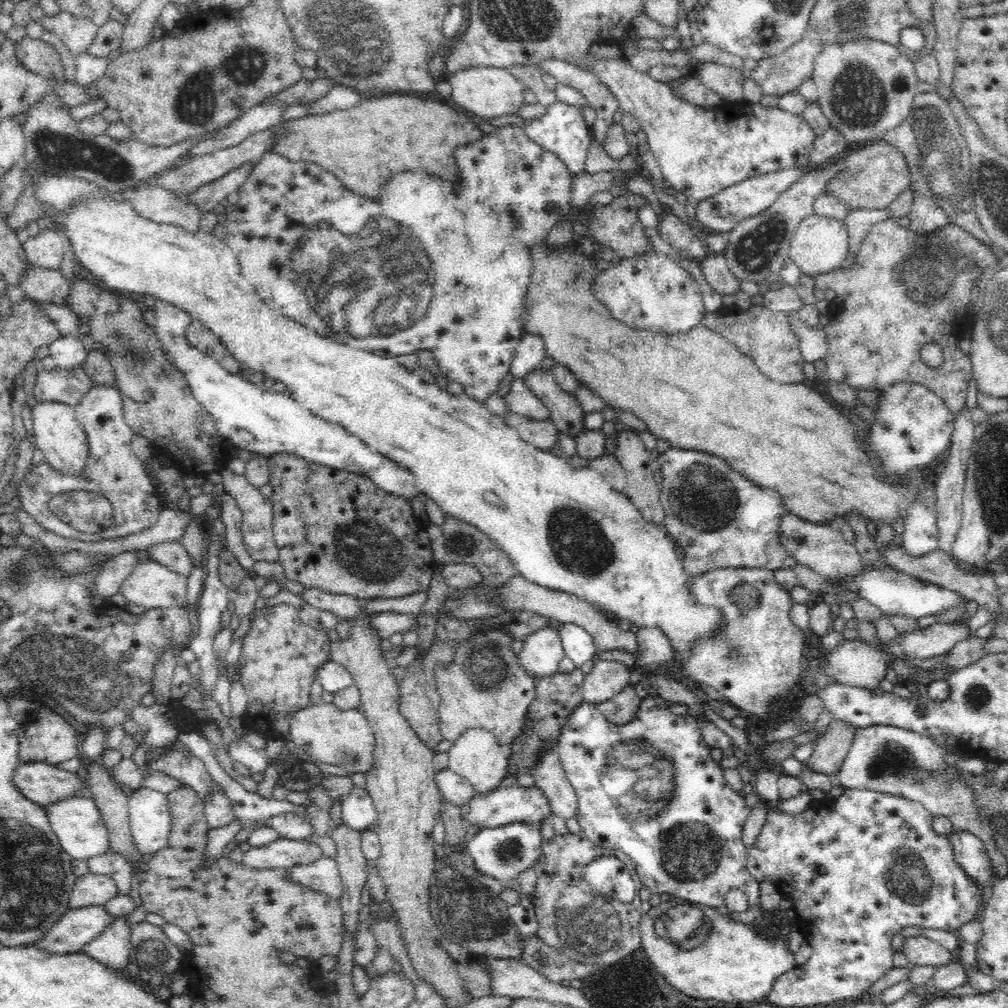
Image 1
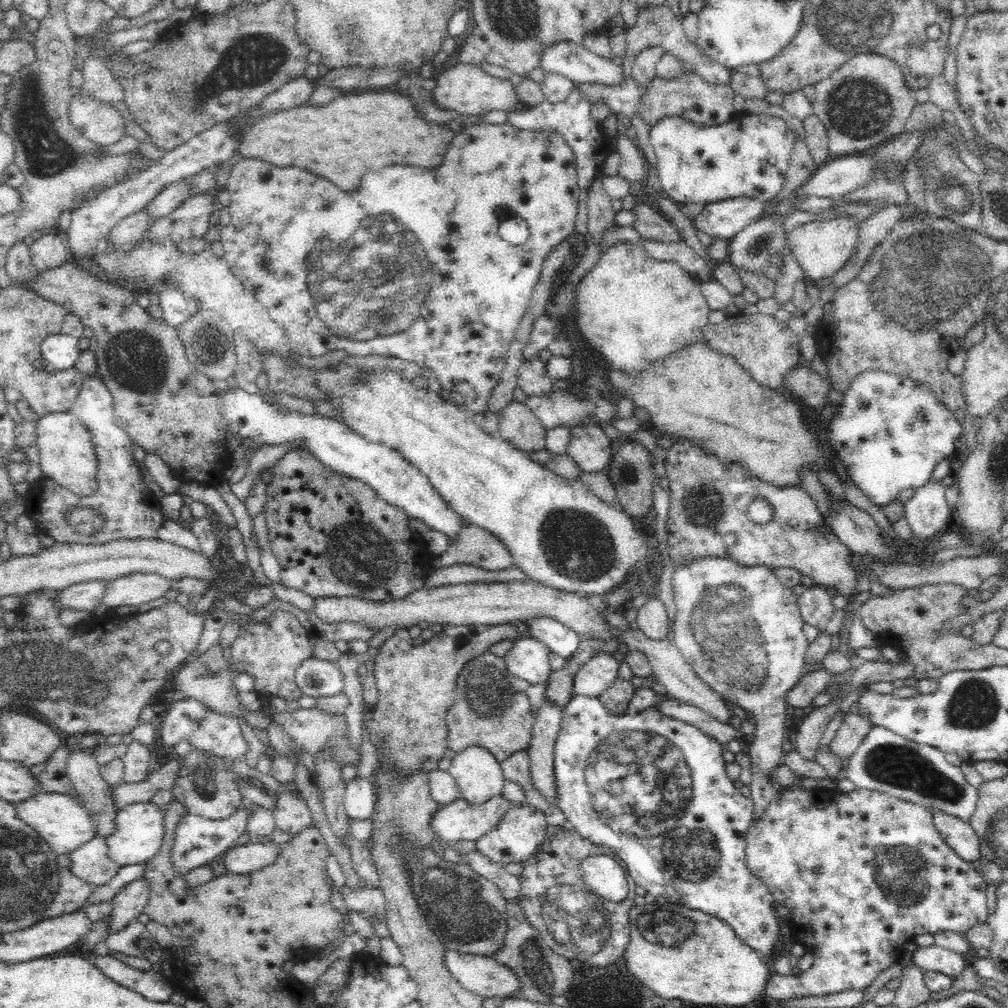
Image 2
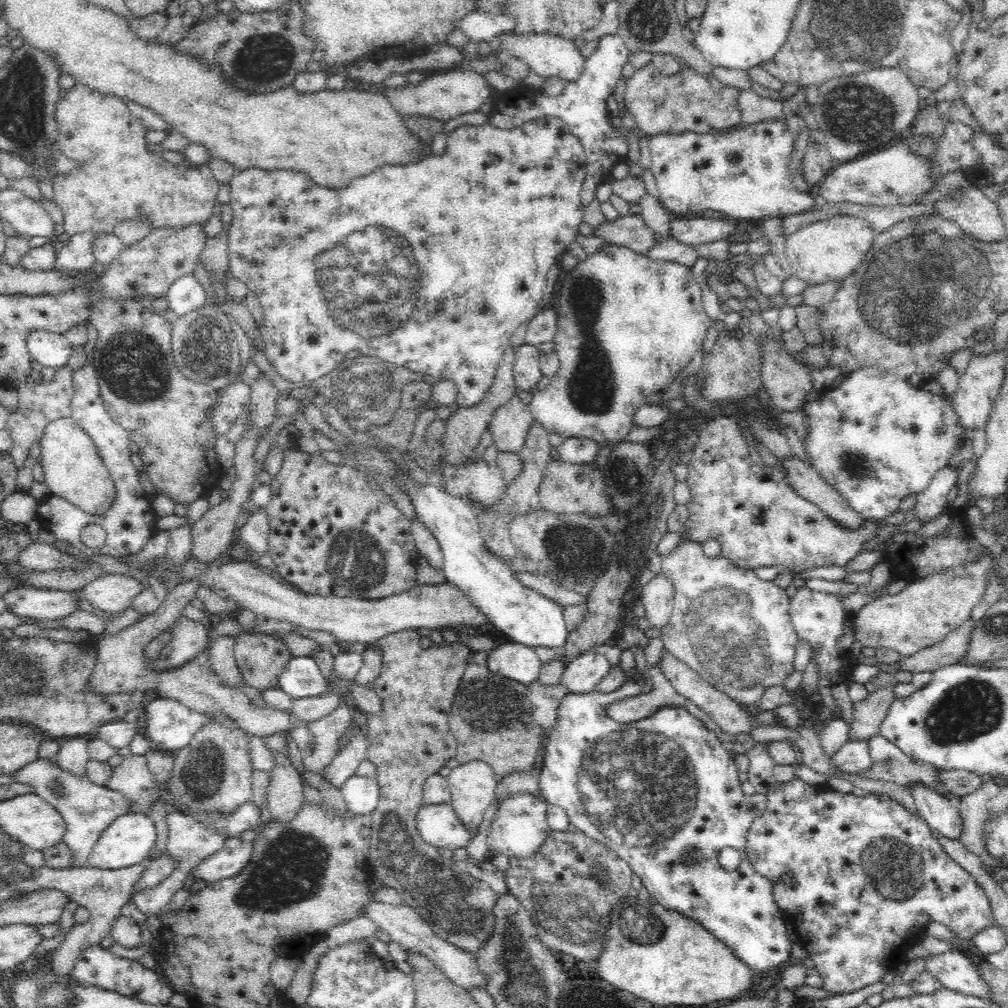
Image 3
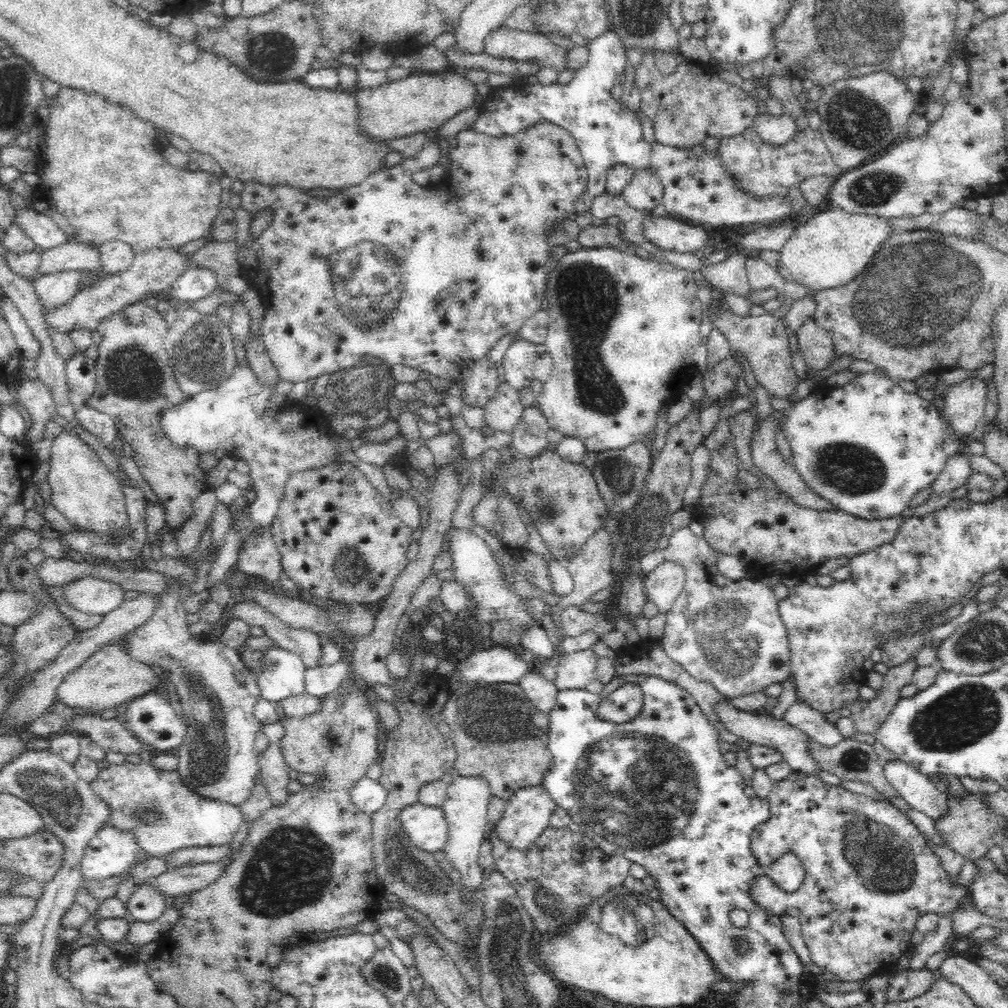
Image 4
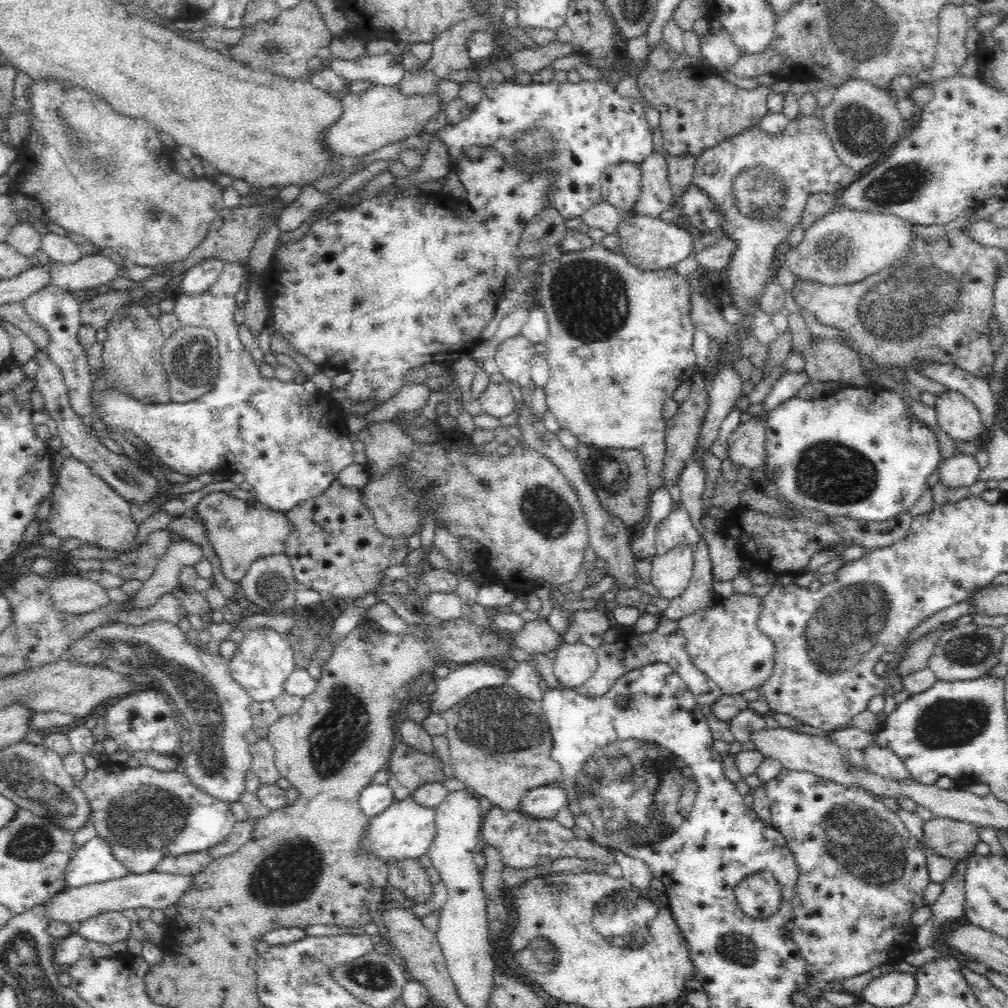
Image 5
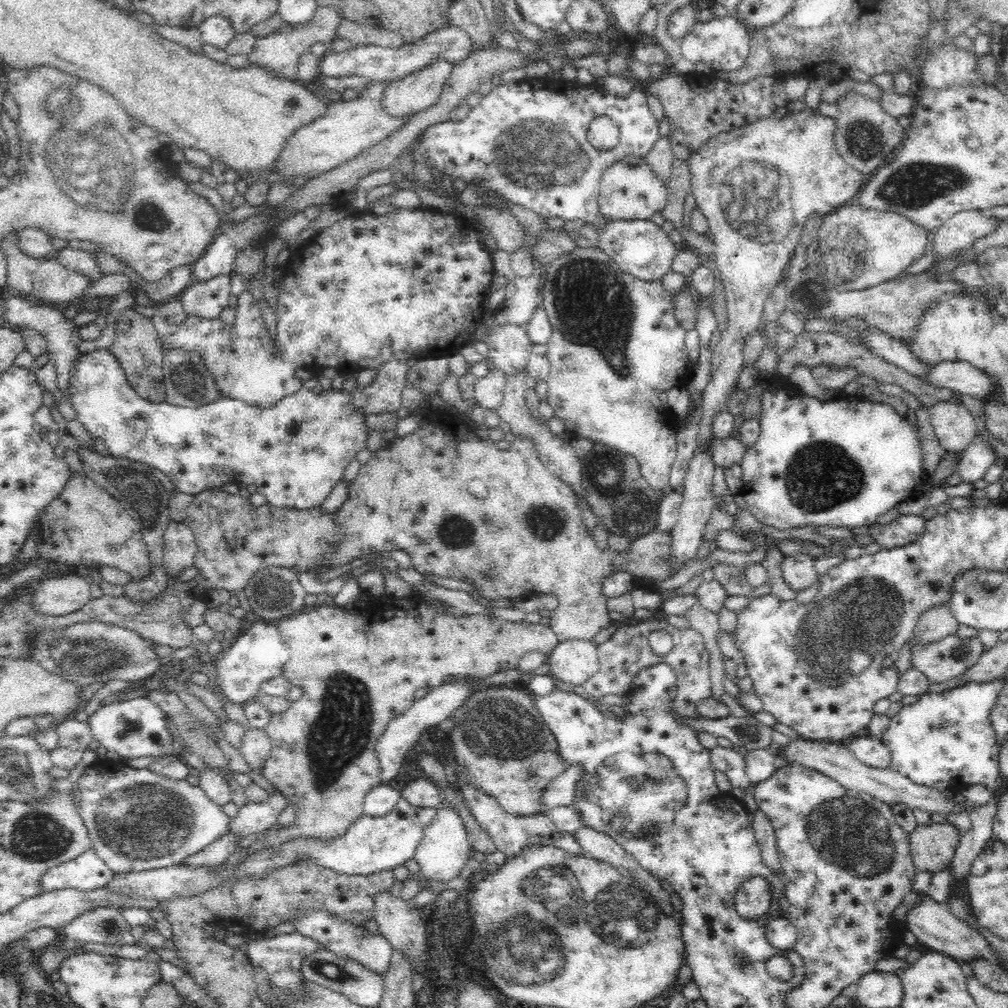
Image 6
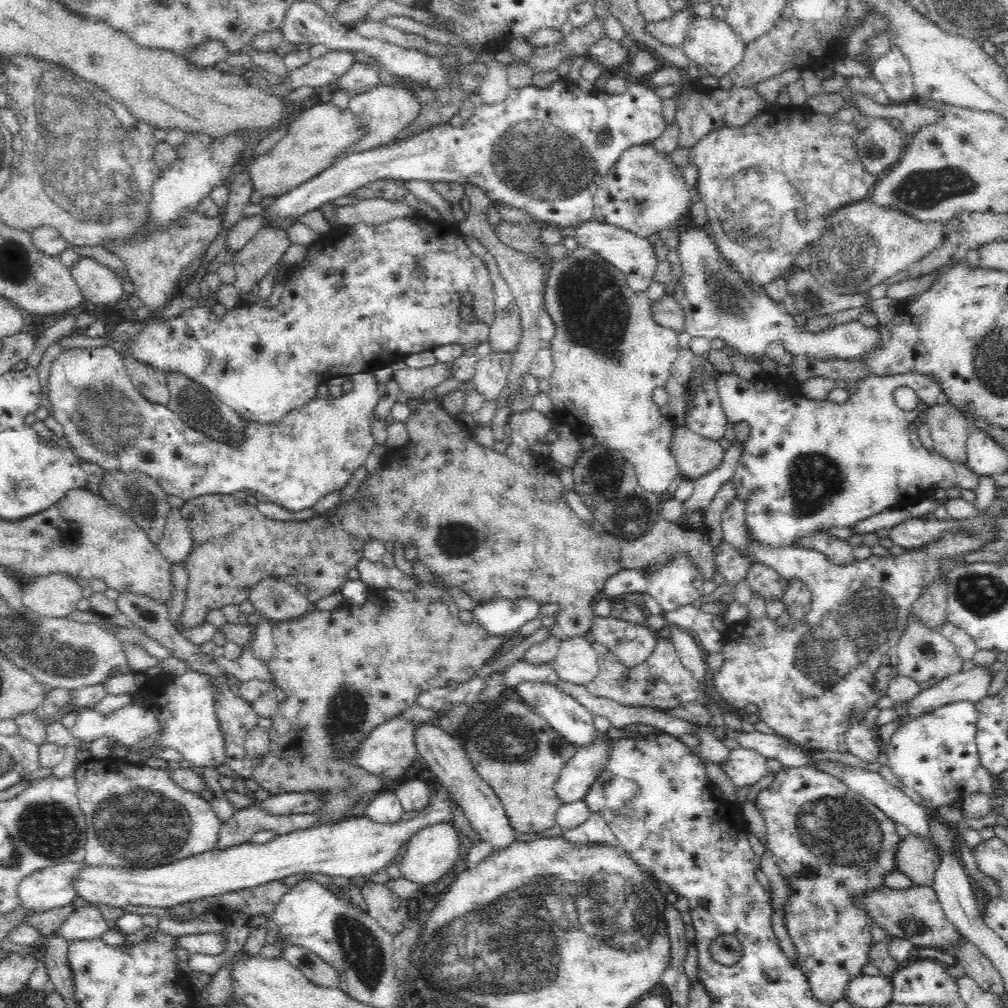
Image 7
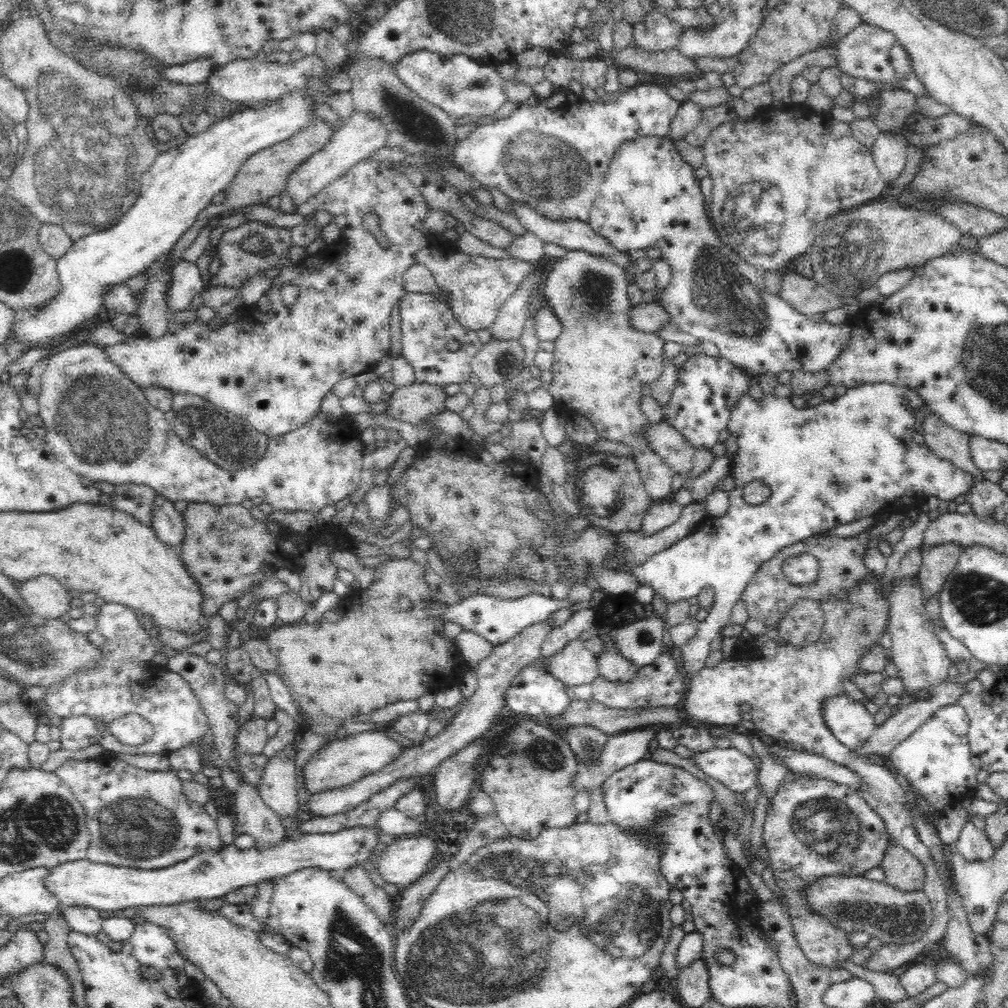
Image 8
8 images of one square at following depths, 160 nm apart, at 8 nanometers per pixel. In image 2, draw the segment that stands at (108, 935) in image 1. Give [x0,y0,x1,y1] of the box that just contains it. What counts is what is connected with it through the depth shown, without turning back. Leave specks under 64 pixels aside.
[108,877,150,935]

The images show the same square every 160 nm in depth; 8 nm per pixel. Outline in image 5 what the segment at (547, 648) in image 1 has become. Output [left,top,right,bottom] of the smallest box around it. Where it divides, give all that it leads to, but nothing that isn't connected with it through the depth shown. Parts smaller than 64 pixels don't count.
[427,662,510,714]

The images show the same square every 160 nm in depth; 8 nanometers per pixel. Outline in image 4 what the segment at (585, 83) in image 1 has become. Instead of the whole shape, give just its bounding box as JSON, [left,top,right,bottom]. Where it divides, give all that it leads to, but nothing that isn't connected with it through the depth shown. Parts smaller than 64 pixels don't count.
[635,50,758,148]

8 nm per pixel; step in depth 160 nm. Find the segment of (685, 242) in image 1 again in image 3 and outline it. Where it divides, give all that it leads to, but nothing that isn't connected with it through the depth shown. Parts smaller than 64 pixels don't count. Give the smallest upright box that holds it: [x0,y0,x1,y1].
[589,213,657,255]

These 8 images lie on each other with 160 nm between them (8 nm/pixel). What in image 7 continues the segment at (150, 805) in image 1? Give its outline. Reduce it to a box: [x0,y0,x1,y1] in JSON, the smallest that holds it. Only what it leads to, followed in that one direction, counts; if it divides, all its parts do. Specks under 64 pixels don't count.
[17,862,86,913]

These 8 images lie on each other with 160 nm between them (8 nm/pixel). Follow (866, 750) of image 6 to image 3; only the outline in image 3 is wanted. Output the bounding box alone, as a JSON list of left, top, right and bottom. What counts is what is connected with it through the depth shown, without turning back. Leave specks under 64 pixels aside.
[909,783,963,840]

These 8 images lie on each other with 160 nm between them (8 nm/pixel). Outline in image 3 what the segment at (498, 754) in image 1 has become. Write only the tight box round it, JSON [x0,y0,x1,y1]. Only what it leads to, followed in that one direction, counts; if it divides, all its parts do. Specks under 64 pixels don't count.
[447,760,498,836]

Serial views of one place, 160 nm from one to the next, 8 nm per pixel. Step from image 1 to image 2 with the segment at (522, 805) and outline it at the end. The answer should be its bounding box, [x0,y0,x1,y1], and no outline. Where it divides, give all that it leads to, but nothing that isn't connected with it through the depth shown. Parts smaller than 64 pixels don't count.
[431,795,515,842]

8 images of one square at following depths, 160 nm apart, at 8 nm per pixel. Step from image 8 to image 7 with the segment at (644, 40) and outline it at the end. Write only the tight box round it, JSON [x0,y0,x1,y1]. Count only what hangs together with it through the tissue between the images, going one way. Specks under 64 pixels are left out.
[646,10,693,47]

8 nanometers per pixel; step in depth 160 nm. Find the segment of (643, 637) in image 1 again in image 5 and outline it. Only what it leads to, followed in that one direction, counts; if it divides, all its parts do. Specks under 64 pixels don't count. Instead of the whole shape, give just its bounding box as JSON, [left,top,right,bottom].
[651,544,695,600]

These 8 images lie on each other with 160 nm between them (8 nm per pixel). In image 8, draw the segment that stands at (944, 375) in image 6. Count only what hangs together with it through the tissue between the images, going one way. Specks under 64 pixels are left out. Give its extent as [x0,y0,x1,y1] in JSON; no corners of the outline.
[630,382,975,678]

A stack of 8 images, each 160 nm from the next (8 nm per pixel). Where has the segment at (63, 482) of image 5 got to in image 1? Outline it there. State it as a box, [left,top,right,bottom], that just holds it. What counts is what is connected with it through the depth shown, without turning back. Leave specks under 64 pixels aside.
[31,402,89,476]

